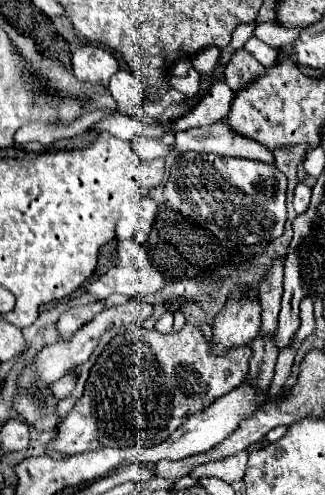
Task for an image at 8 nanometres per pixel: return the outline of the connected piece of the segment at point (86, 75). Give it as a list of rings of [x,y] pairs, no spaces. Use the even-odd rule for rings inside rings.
[[[84,45],[84,47],[78,47],[72,55],[72,71],[82,81],[108,85],[112,73],[116,73],[119,69],[116,57],[110,51],[100,47]]]

